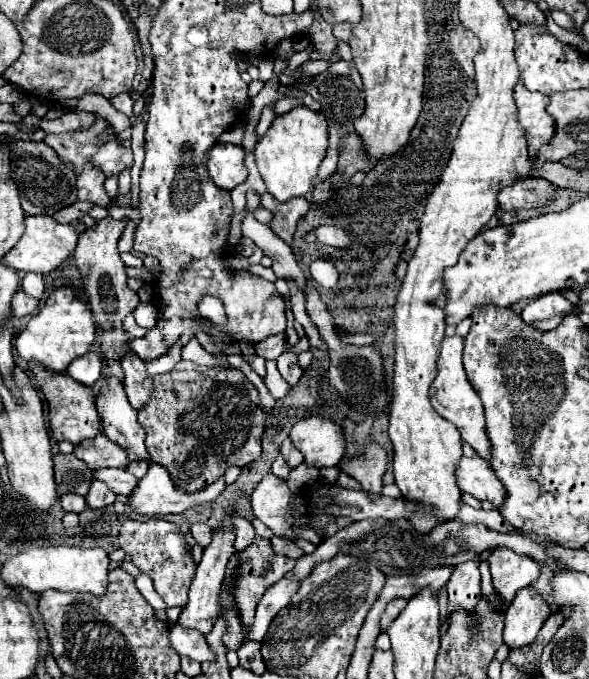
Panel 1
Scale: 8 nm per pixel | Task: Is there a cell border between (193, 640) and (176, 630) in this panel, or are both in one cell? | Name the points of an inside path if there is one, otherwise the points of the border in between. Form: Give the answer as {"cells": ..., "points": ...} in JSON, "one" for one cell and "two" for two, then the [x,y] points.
{"cells":"one","points":[[184,638]]}

